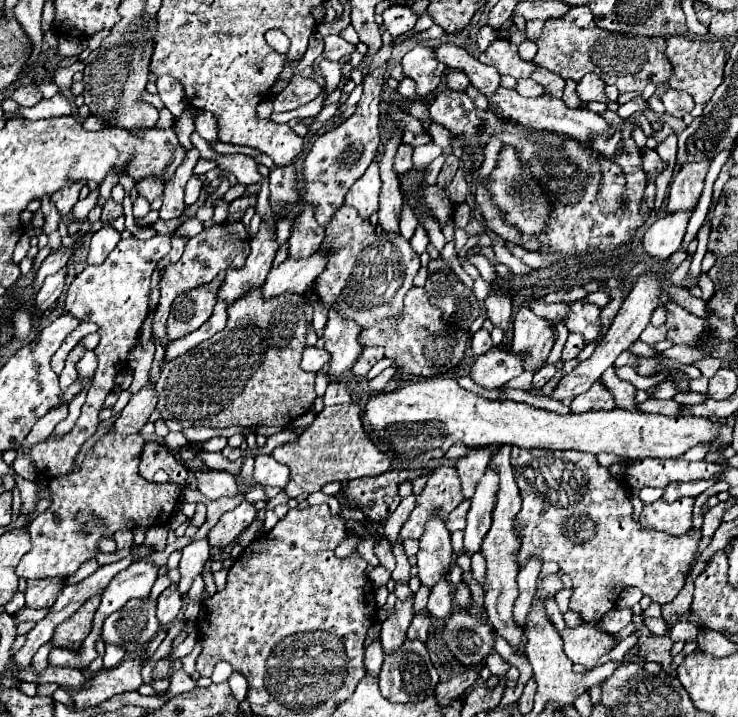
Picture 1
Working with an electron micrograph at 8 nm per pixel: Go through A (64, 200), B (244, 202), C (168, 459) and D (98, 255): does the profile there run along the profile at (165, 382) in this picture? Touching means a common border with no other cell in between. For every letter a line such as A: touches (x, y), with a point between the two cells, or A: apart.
A: apart
B: apart
C: apart
D: apart

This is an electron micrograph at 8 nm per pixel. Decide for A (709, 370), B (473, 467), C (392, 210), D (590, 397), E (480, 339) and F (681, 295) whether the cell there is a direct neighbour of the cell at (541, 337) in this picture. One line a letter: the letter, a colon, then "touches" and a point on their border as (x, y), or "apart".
A: apart
B: apart
C: apart
D: apart
E: apart
F: apart

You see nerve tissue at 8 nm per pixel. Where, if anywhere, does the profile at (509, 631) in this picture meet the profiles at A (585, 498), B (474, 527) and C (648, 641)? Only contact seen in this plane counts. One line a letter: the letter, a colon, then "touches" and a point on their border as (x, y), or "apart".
A: touches (516, 526)
B: touches (495, 504)
C: apart

